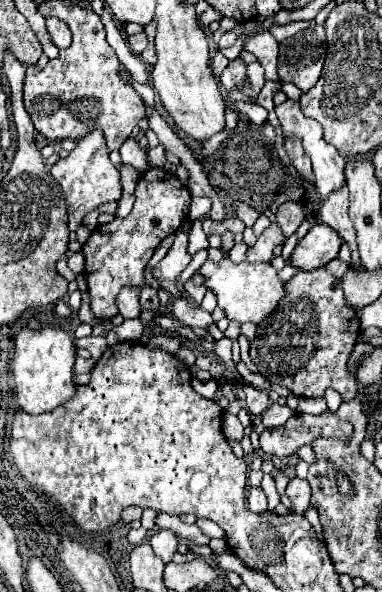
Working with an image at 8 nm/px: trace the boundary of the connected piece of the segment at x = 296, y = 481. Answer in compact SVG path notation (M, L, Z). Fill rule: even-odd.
M291 478L287 484L287 498L295 504L295 512L303 514L309 508L309 498L311 498L311 488L307 480L301 478Z

